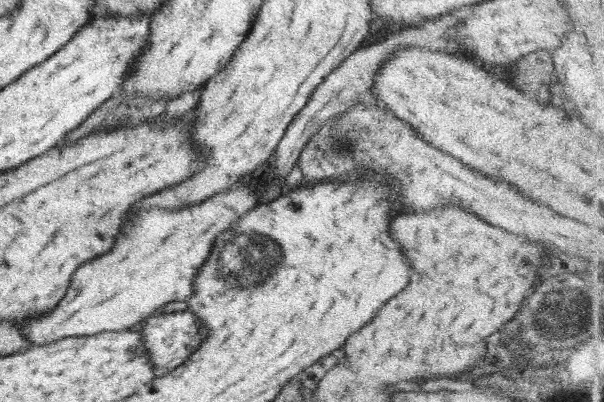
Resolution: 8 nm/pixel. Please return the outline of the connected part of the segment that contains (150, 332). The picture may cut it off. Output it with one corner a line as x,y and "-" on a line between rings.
191,310
165,313
165,316
153,316
145,322
143,330
139,331
143,335
147,353
151,357
153,370
159,375
167,373
181,364
187,362
187,358
201,346
201,342
209,336
209,331
201,323
201,319
193,316

